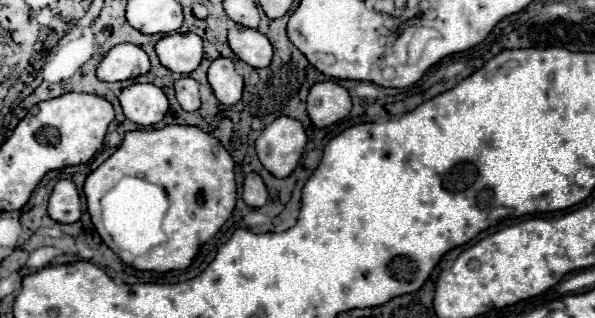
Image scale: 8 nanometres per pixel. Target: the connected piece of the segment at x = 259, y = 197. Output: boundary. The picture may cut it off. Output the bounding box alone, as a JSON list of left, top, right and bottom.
[243,172,267,208]

